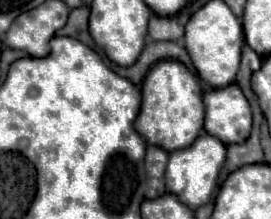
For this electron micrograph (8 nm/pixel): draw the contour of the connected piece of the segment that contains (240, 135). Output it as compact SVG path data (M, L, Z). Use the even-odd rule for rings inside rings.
M236 84L214 88L204 94L204 130L224 144L246 140L252 130L252 110Z

